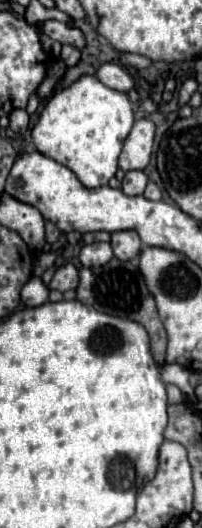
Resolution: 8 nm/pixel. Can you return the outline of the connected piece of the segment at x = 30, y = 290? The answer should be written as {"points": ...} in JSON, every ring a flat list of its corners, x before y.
{"points":[[31,278,25,286,23,286,23,292,21,292,21,302,25,306,41,306,47,302,47,296,49,296,49,290,47,286,41,282,41,278]]}

